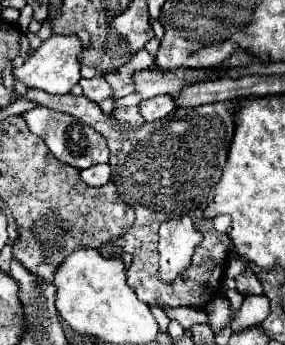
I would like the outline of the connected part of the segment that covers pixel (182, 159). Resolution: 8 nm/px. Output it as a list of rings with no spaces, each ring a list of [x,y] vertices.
[[[28,89],[24,97],[36,105],[72,115],[108,139],[112,183],[116,185],[120,197],[126,203],[132,203],[136,211],[138,229],[118,237],[114,245],[132,255],[132,265],[126,275],[128,285],[136,291],[138,299],[160,307],[206,307],[206,303],[216,295],[216,289],[222,285],[224,265],[228,259],[228,237],[220,233],[220,239],[204,239],[192,255],[192,265],[176,281],[164,283],[158,275],[158,227],[172,217],[202,215],[206,203],[214,197],[214,187],[222,175],[222,165],[226,163],[228,145],[234,133],[232,115],[236,101],[220,101],[188,109],[178,107],[172,115],[168,115],[168,119],[144,123],[136,131],[122,131],[116,119],[102,113],[102,109],[84,95],[74,97],[68,93],[58,97],[38,89]]]

